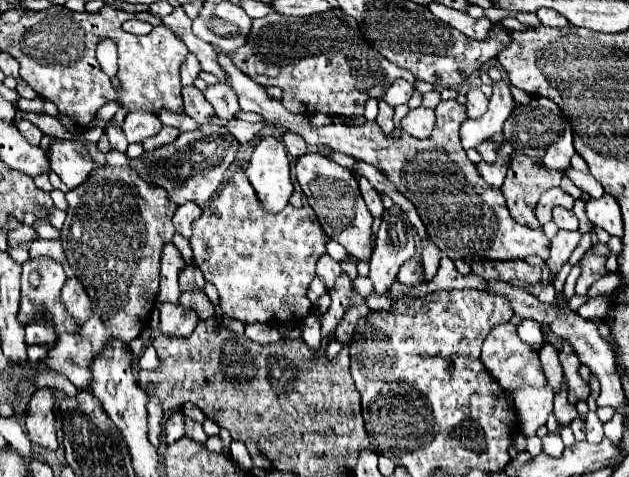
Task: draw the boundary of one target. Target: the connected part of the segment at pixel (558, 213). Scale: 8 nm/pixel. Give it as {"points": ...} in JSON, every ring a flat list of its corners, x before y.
{"points":[[556,207,554,209,554,223,560,227,560,229,578,229,578,219,574,215,572,209,564,209,564,207]]}

